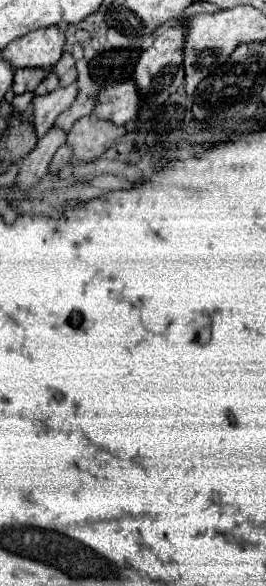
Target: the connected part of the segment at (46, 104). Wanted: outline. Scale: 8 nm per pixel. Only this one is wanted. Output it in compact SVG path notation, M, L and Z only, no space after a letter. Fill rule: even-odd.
M71 84L67 88L55 88L51 94L33 98L33 126L37 138L43 138L47 130L53 126L55 118L65 112L77 96L77 86Z

